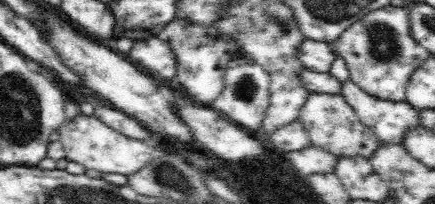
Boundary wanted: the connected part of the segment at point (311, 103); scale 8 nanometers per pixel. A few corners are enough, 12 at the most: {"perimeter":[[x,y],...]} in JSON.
{"perimeter":[[310,92],[299,110],[311,146],[337,158],[380,148],[345,96]]}

